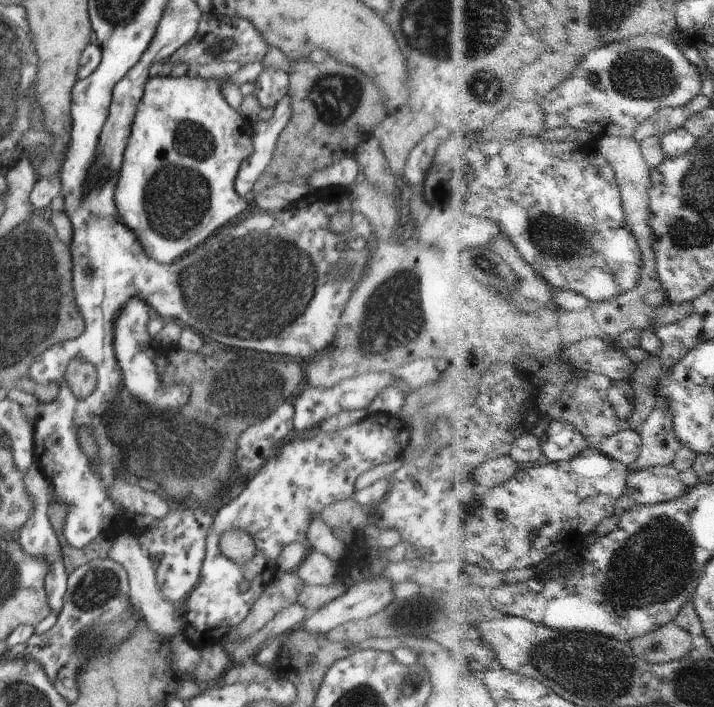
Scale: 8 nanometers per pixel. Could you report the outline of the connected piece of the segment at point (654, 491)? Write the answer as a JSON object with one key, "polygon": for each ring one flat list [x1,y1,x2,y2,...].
{"polygon":[[668,465,631,472,627,494,639,504,654,505,684,498,690,492,692,488,684,484,676,466]]}

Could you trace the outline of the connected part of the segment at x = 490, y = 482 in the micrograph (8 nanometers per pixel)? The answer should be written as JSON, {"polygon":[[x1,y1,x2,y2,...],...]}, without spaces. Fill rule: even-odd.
{"polygon":[[507,455,496,460,490,460,480,466,474,474,476,482,483,491,498,488,515,478,520,472,520,464,511,456]]}

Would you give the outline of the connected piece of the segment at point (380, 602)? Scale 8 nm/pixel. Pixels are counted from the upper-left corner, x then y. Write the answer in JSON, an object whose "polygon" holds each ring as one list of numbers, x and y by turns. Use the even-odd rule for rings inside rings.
{"polygon":[[378,575,378,578,370,578,370,580,366,578,364,582,356,582,356,586,349,586,344,594,340,594,338,598,328,602,324,608,308,613,300,628,310,634,326,635,330,630,348,621,366,619,372,614,378,614,382,608,386,608,388,604,394,602,393,584,382,575]]}

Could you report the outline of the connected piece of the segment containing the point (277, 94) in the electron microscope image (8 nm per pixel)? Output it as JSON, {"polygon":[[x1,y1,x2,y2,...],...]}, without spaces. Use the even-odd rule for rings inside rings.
{"polygon":[[264,68,262,74,258,74,254,86,253,94,261,109,274,108,274,105,288,95,289,76,280,69]]}

